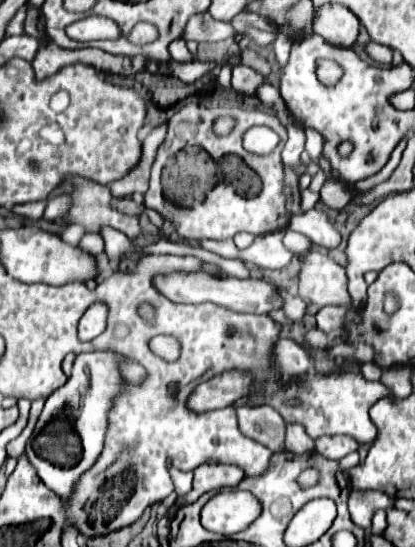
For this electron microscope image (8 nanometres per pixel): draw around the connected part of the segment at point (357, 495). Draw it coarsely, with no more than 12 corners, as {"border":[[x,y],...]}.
{"border":[[352,489],[349,515],[371,529],[375,508],[388,508],[390,497],[380,491]]}

